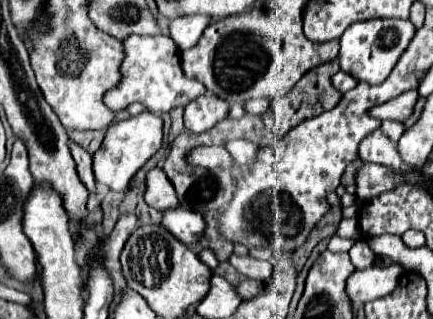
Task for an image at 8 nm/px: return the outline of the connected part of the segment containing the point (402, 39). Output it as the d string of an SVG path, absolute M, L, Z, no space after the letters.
M374 19L374 21L358 21L346 29L346 33L340 37L340 69L356 77L358 81L366 81L370 85L378 85L386 81L390 75L390 69L398 63L398 57L406 51L408 43L412 41L416 29L410 21L404 19Z

